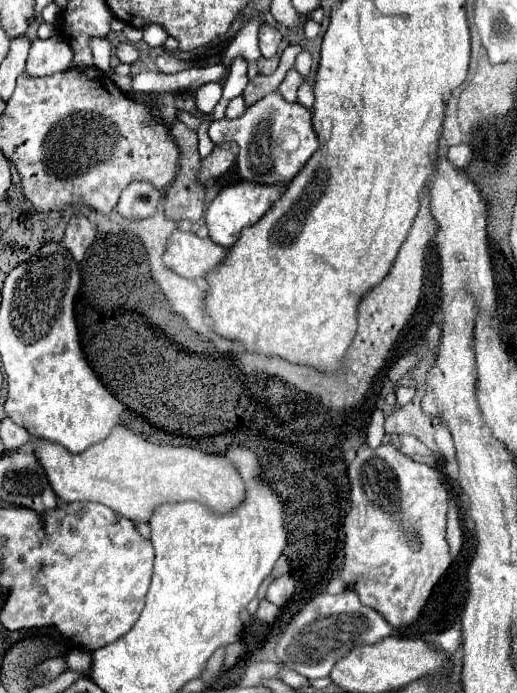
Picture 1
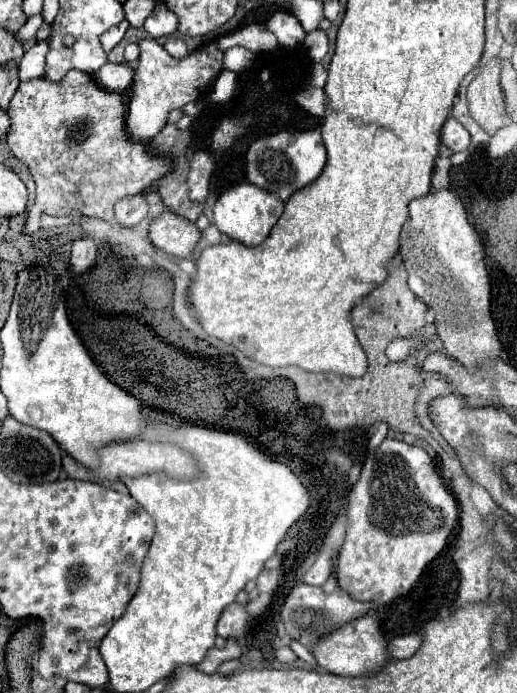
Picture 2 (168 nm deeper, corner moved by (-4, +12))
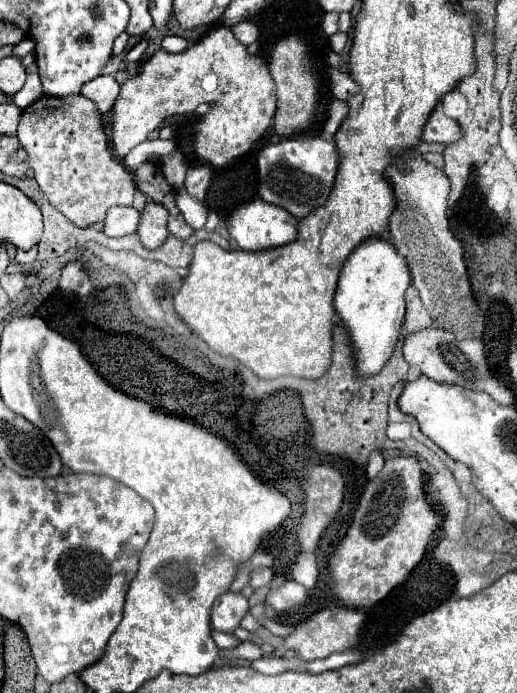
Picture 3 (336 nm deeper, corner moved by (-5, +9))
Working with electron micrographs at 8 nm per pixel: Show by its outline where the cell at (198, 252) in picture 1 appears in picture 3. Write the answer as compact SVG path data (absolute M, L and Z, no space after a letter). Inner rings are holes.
M147 203L147 207L141 213L141 221L137 227L137 235L141 237L141 243L147 249L161 247L167 241L167 209L159 203Z

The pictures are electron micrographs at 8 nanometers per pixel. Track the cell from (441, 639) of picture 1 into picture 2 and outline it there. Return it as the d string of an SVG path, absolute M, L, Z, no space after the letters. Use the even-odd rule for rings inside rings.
M410 634L410 636L396 636L388 642L388 654L392 658L410 658L422 644L422 638L418 634Z

